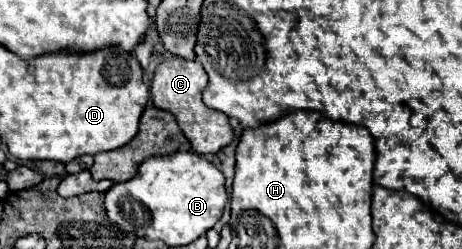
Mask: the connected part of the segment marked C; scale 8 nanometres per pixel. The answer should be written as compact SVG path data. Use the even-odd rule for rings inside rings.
M170 57L162 61L154 73L150 95L154 101L154 107L170 111L186 139L190 141L192 149L198 155L206 153L218 153L222 147L226 147L232 139L232 127L228 123L228 117L216 109L210 109L202 103L202 89L208 85L208 77L204 75L204 69L200 67L200 61L186 61L180 57Z

